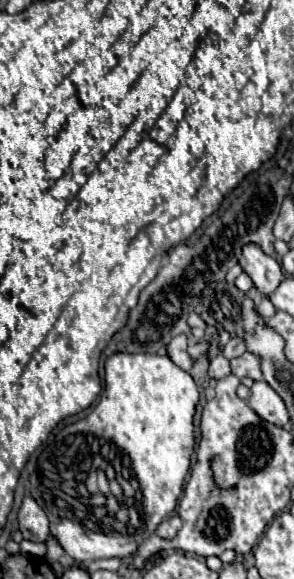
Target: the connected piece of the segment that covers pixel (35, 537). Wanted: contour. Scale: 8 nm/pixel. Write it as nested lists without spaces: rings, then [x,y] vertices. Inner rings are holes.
[[[24,497],[22,507],[18,511],[18,523],[22,537],[28,541],[46,543],[46,539],[50,537],[48,517],[32,497]]]

